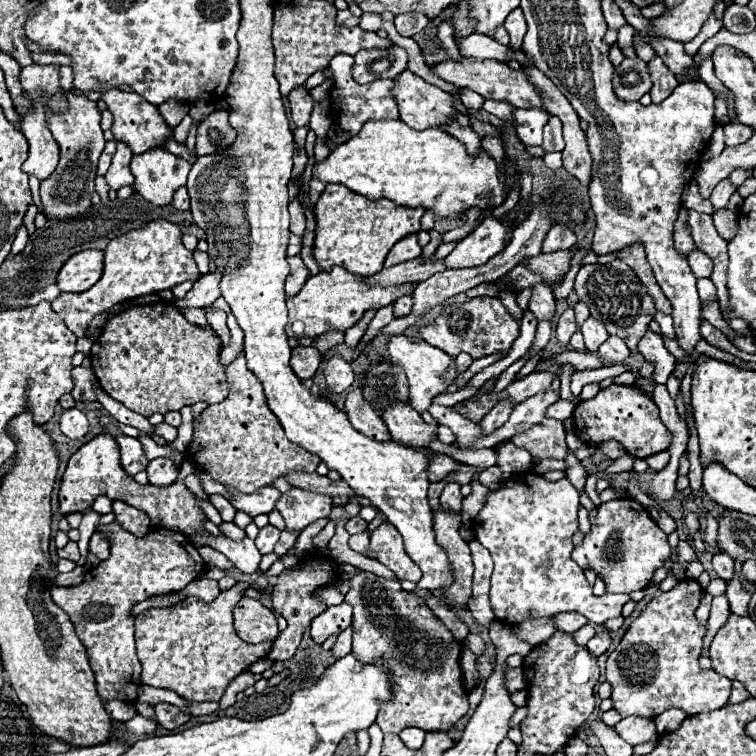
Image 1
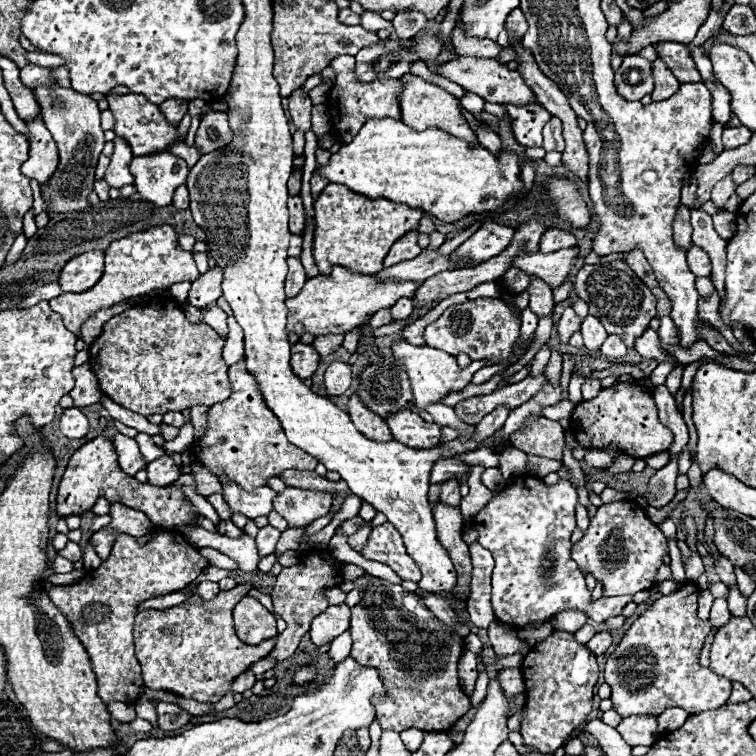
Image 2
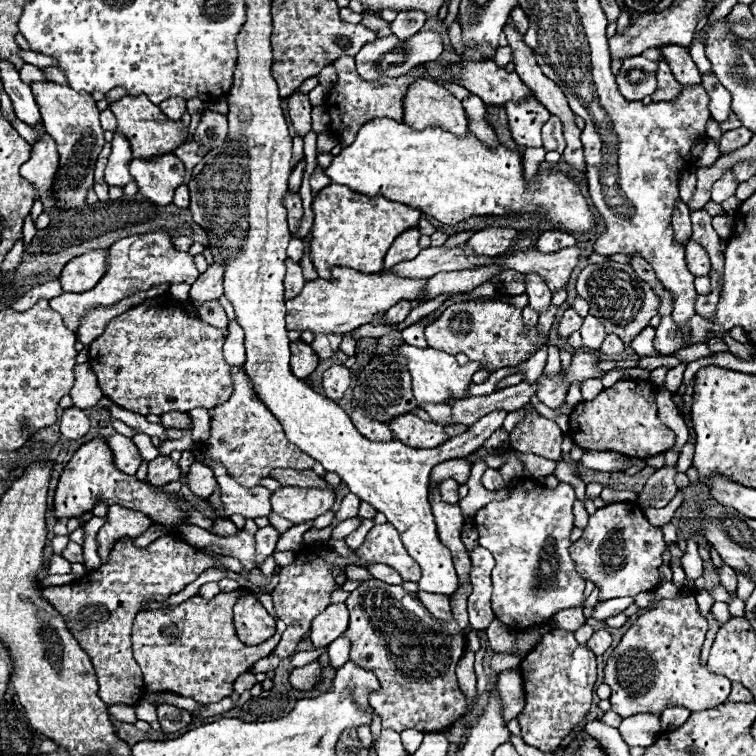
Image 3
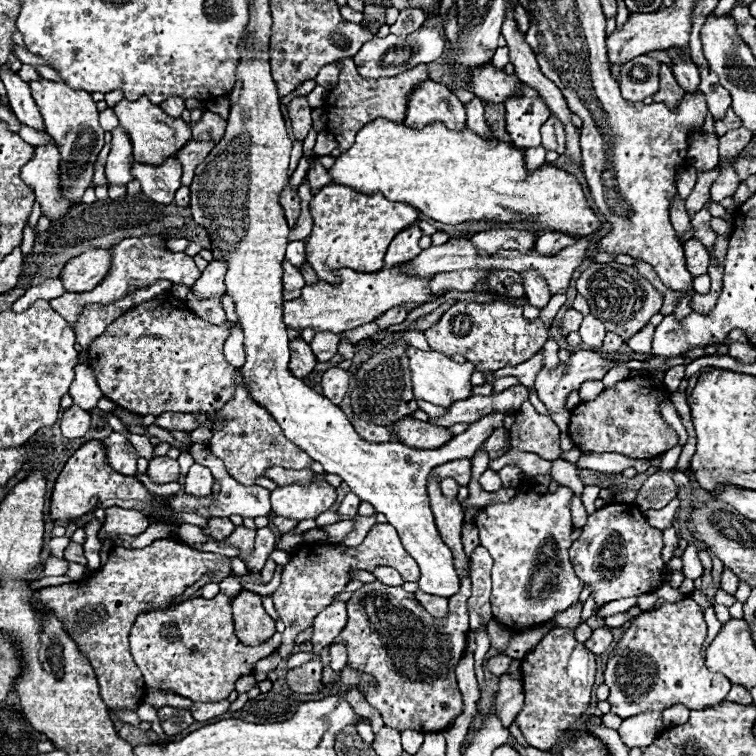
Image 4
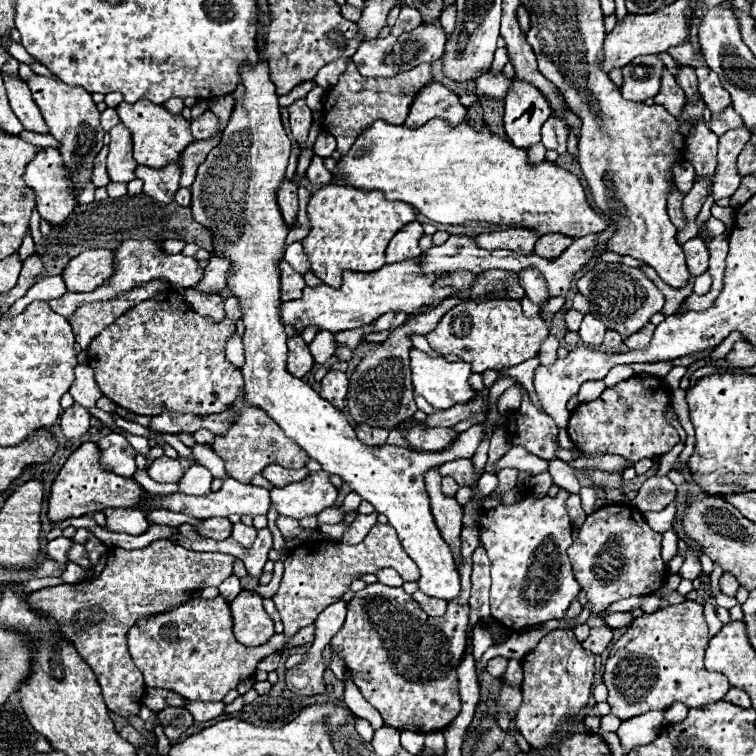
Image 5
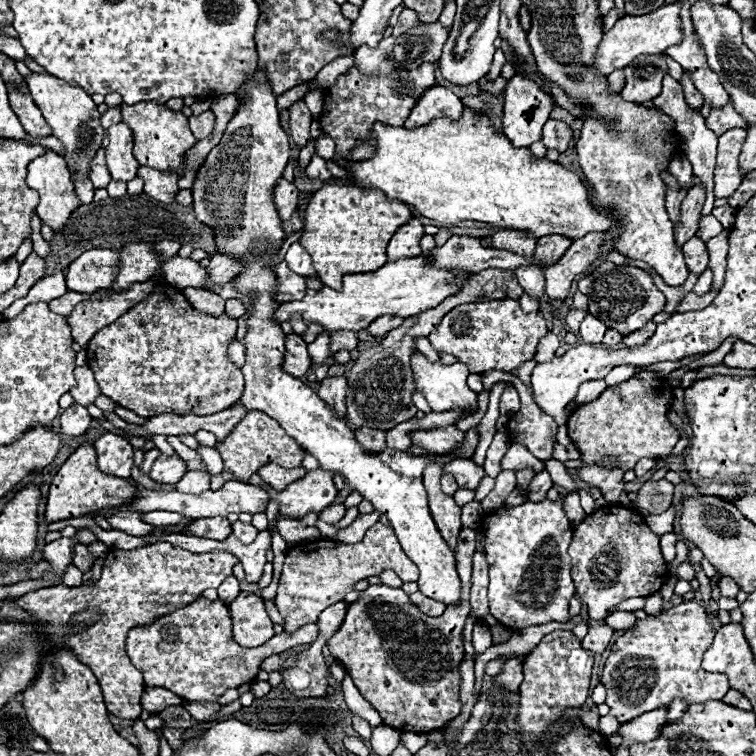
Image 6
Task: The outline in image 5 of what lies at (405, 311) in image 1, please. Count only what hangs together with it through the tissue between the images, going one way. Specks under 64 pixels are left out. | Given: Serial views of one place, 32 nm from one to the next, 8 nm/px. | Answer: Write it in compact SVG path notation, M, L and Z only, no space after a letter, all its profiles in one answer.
M382 314L382 318L378 318L378 322L374 322L374 330L382 332L388 328L396 328L402 322L406 322L406 318L408 318L406 314Z

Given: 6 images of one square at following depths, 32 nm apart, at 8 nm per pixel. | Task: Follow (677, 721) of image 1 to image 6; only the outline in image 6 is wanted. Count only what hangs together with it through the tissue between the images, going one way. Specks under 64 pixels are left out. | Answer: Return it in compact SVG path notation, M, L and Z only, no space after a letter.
M674 700L670 706L668 706L668 714L666 714L666 722L672 722L672 720L678 720L678 718L682 718L684 716L684 712L686 712L686 702L684 700Z

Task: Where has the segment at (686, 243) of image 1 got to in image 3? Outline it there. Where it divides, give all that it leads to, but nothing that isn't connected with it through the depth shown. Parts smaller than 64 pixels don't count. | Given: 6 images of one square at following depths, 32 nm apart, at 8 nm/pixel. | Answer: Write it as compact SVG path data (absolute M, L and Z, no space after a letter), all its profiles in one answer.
M678 202L674 208L674 216L672 216L672 226L674 226L674 240L682 246L686 246L686 242L690 242L690 234L692 234L692 224L690 224L690 210L684 202Z

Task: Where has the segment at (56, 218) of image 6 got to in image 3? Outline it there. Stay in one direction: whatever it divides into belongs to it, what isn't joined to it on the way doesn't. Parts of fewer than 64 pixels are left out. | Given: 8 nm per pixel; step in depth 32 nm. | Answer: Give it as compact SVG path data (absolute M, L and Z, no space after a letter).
M42 124L32 126L32 130L34 130L40 138L32 144L32 156L30 156L28 162L22 164L20 174L22 174L28 182L36 184L38 194L40 194L42 204L44 204L44 212L54 214L54 212L58 212L58 210L54 208L54 198L52 198L50 190L52 190L54 174L56 174L56 170L58 170L58 150L56 150L54 140L50 138L50 134L44 130Z

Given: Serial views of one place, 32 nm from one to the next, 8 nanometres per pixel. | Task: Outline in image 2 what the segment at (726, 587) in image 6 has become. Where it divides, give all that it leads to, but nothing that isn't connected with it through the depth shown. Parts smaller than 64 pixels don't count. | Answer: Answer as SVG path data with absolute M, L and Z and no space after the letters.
M718 556L714 560L714 570L718 572L720 580L726 584L726 586L732 586L736 582L736 576L734 576L734 566L732 562L728 562L726 556Z

